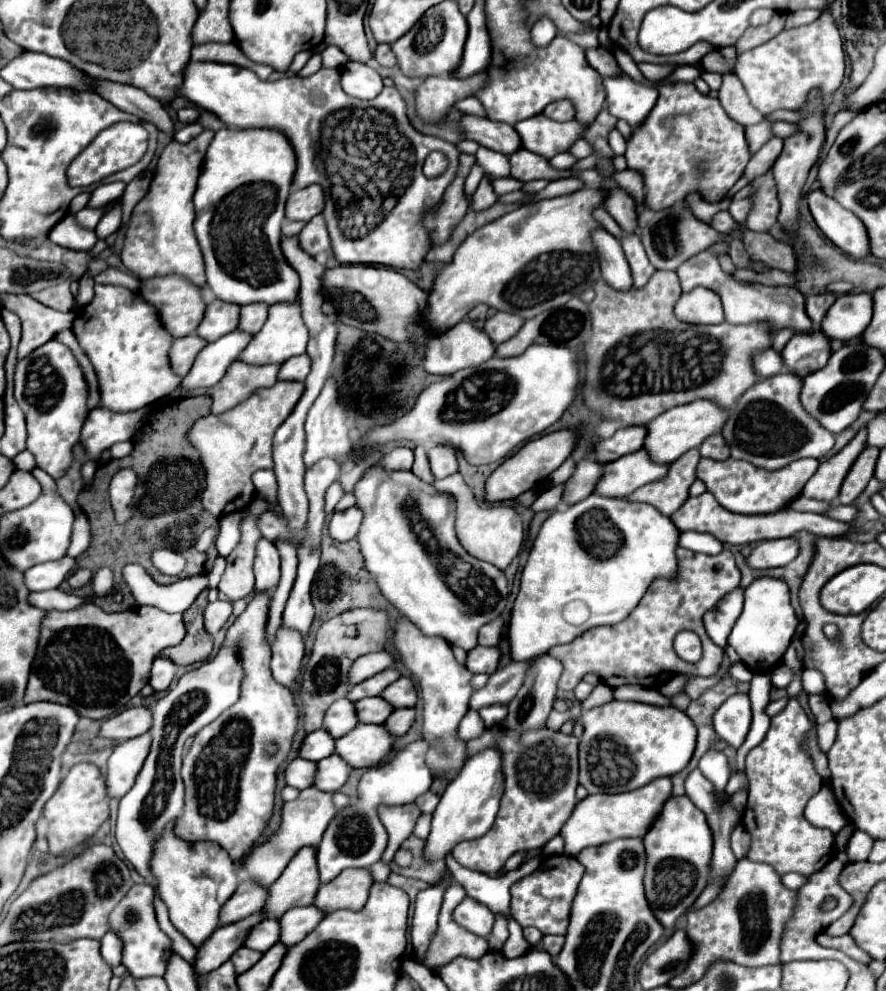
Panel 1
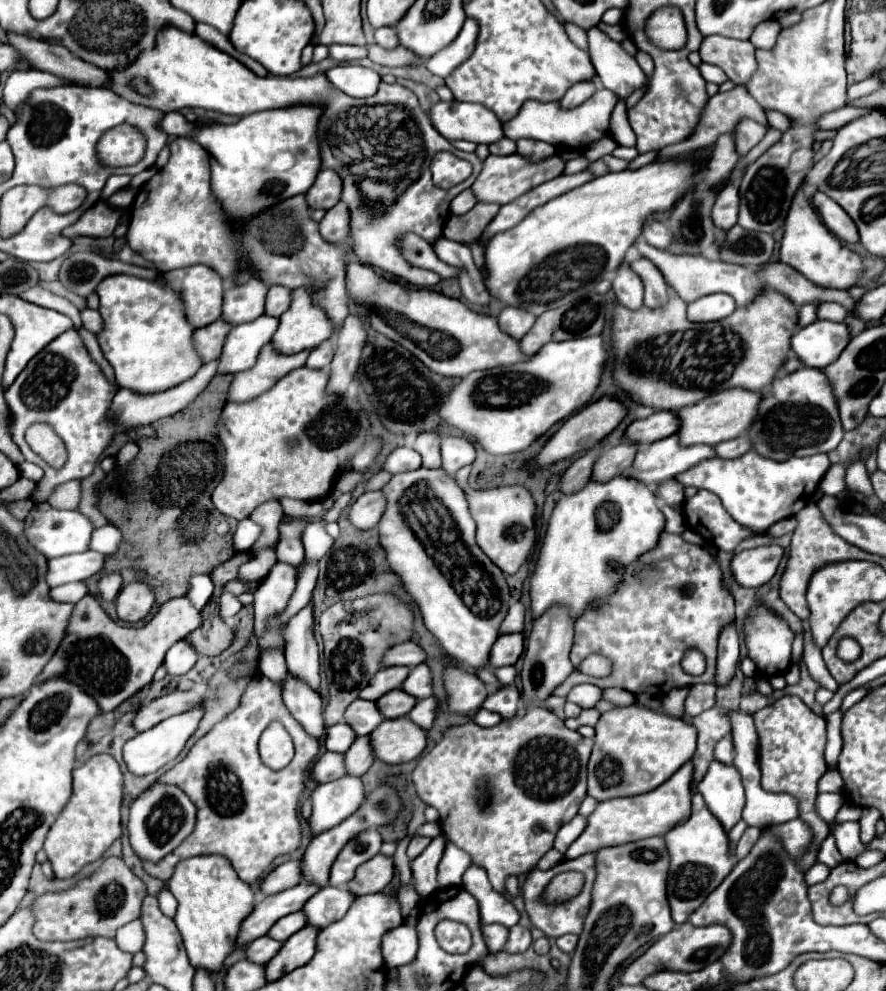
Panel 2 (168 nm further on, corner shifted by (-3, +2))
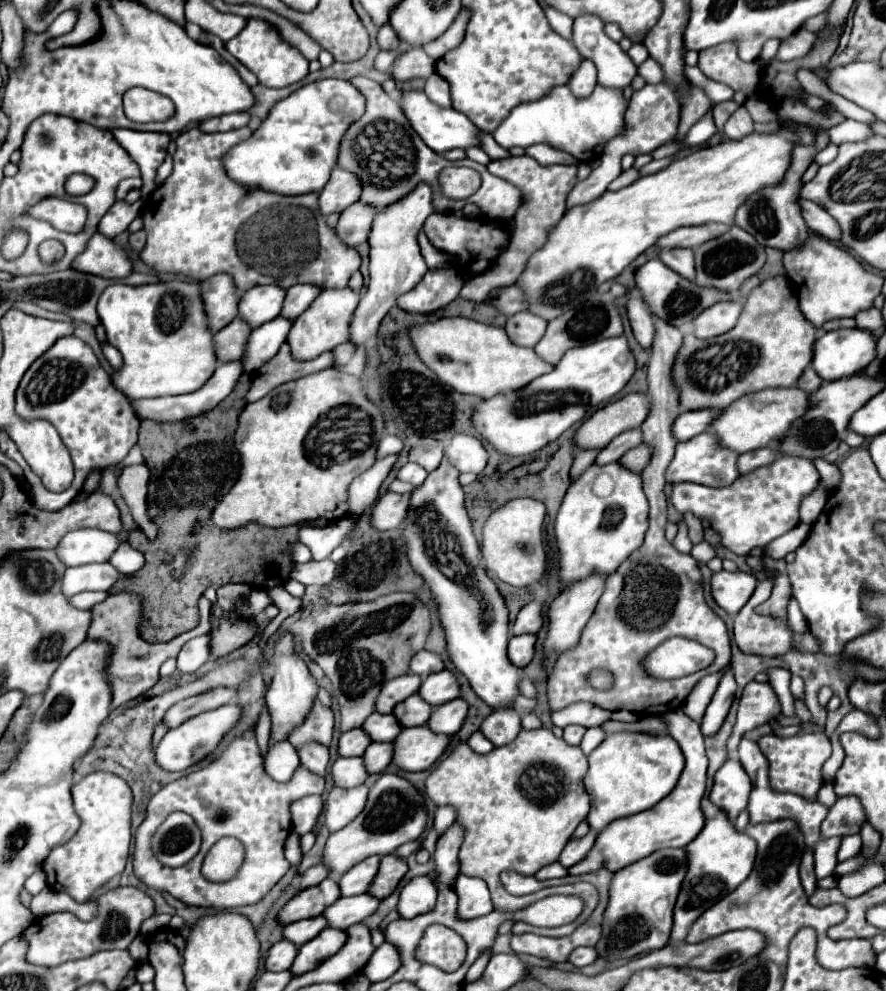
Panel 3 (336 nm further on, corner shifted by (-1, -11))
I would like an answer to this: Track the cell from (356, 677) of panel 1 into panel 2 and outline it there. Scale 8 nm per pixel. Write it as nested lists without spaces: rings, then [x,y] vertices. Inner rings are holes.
[[[406,641],[400,645],[394,645],[394,649],[390,649],[384,657],[384,665],[408,665],[408,667],[416,667],[420,663],[426,661],[426,653],[424,649],[416,643],[416,641]]]

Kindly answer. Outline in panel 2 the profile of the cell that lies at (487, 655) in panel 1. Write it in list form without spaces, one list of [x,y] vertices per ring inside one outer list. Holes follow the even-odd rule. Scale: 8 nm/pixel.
[[[508,633],[500,635],[498,641],[492,647],[490,655],[490,665],[492,667],[504,667],[504,665],[514,665],[518,657],[524,651],[524,635],[522,633]]]

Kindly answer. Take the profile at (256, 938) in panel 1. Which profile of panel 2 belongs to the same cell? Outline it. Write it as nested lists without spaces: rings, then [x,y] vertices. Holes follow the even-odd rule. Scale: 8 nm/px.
[[[298,911],[298,913],[292,913],[288,917],[282,917],[278,923],[272,925],[272,929],[268,933],[270,933],[270,937],[284,943],[288,937],[292,937],[296,931],[300,931],[306,925],[306,921],[308,919],[306,919],[304,911]]]

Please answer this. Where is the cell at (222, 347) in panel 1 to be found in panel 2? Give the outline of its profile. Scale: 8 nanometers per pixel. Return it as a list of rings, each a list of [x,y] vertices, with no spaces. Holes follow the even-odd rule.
[[[262,315],[250,323],[236,325],[226,337],[226,349],[222,351],[218,373],[240,373],[256,363],[260,349],[272,341],[278,329],[278,317]]]

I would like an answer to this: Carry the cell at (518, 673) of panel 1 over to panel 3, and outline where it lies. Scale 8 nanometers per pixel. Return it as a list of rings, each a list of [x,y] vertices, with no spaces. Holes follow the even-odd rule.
[[[514,708],[494,710],[490,716],[484,718],[480,730],[494,746],[510,744],[520,732],[520,716]]]

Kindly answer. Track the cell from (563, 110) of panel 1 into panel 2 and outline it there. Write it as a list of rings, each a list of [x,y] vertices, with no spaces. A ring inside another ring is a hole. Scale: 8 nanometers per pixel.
[[[590,79],[590,81],[580,81],[580,83],[574,83],[568,91],[566,91],[566,95],[562,97],[562,107],[574,107],[574,105],[580,105],[580,103],[584,103],[588,97],[592,97],[594,95],[594,91],[596,91],[596,81],[594,79]]]

